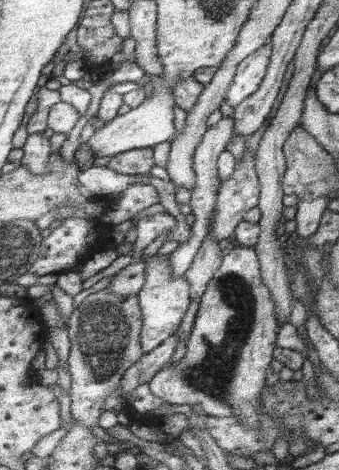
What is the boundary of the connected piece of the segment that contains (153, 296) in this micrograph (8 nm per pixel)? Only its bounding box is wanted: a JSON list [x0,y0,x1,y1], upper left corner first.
[139,254,192,353]

